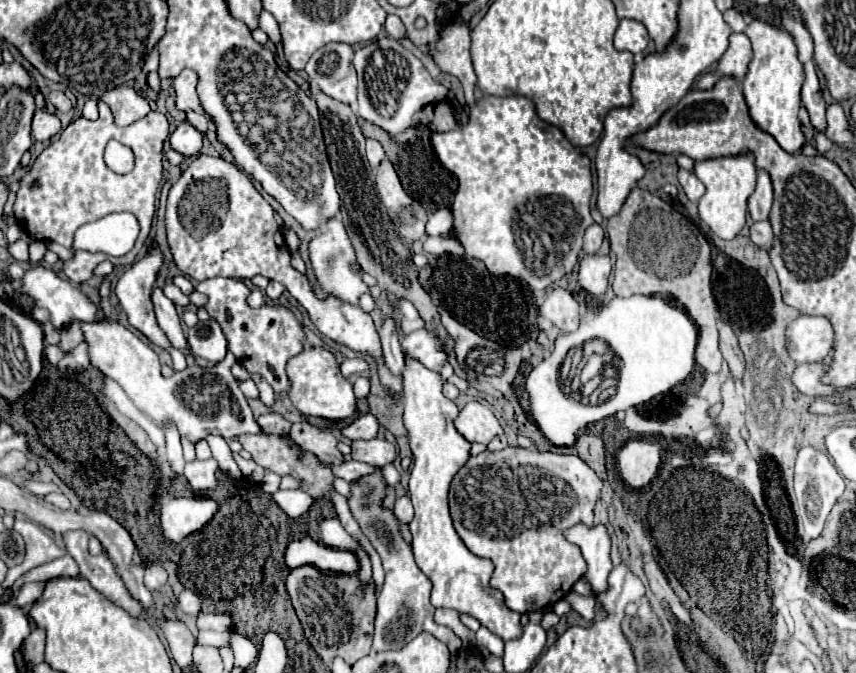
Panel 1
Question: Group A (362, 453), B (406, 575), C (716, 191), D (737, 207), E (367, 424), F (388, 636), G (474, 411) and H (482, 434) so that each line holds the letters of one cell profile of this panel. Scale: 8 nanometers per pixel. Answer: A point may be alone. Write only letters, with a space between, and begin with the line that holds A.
A
B F
C D
E
G H

